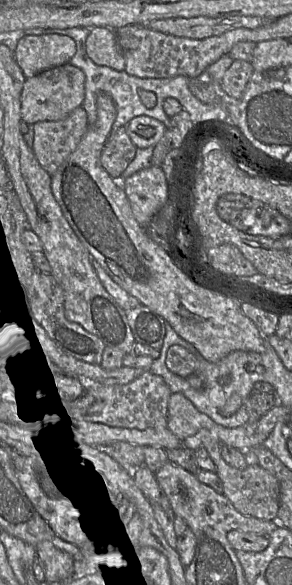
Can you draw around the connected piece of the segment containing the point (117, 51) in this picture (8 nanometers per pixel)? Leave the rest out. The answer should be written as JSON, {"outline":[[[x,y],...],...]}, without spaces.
{"outline":[[[107,27],[91,28],[86,40],[86,52],[90,59],[99,66],[125,71],[125,58],[113,29]]]}

